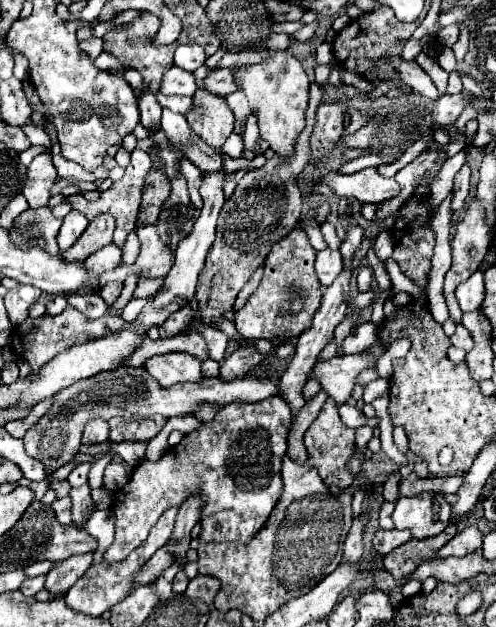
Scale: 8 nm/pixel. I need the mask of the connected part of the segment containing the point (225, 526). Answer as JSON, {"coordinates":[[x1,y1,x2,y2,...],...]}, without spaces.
{"coordinates":[[273,396,255,404,229,404,227,408,219,410,215,418,207,424,203,424,199,430,183,436,183,440,169,448,157,462,143,460,135,472,129,484,125,484,121,490,115,492,113,512,117,516,117,532,113,544,105,550,103,558,107,562,117,562,127,558,149,534,153,524,159,520,159,516,169,510,171,506,181,506,185,498,199,492,201,494,201,542,249,542,259,528,267,522,271,510,275,508,279,496,281,496,281,460,287,450,287,434,291,428,293,414,289,412,289,404,281,400,281,396]]}

